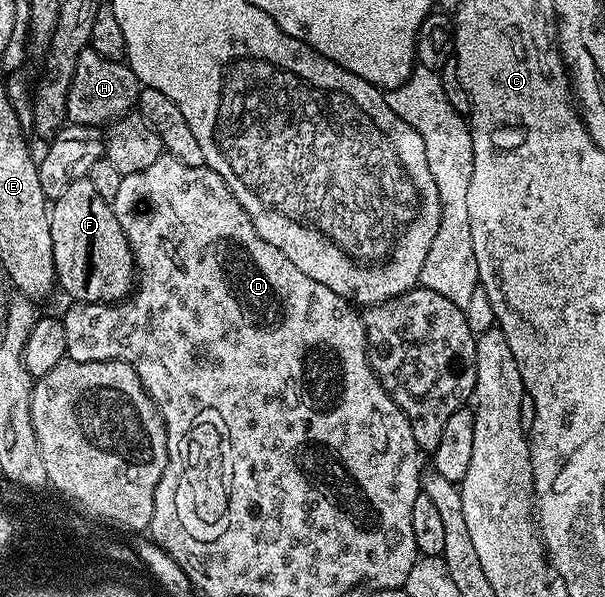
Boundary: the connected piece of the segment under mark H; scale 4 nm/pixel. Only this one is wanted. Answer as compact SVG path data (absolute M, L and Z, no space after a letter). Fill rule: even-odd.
M92 49L80 51L73 80L67 93L67 119L88 127L108 125L132 112L139 98L139 84L128 62L108 59Z

